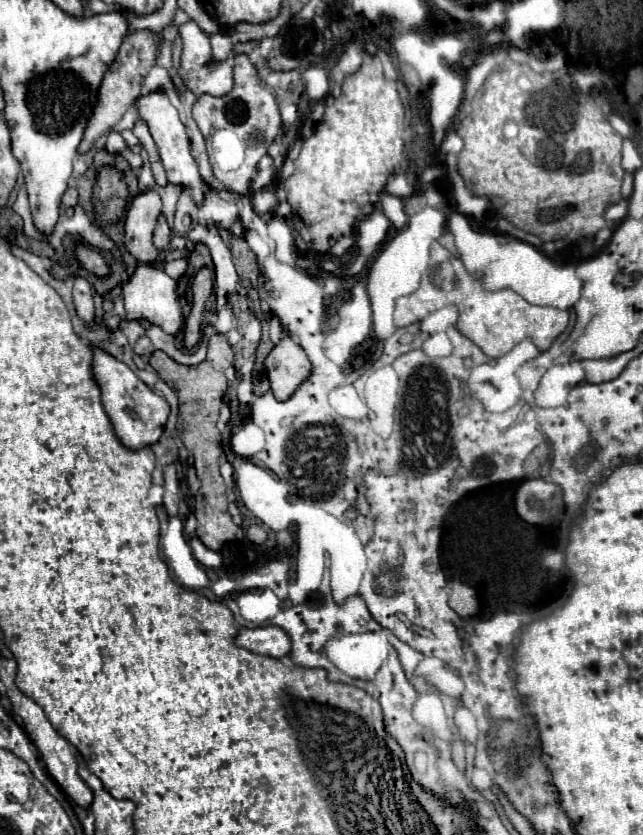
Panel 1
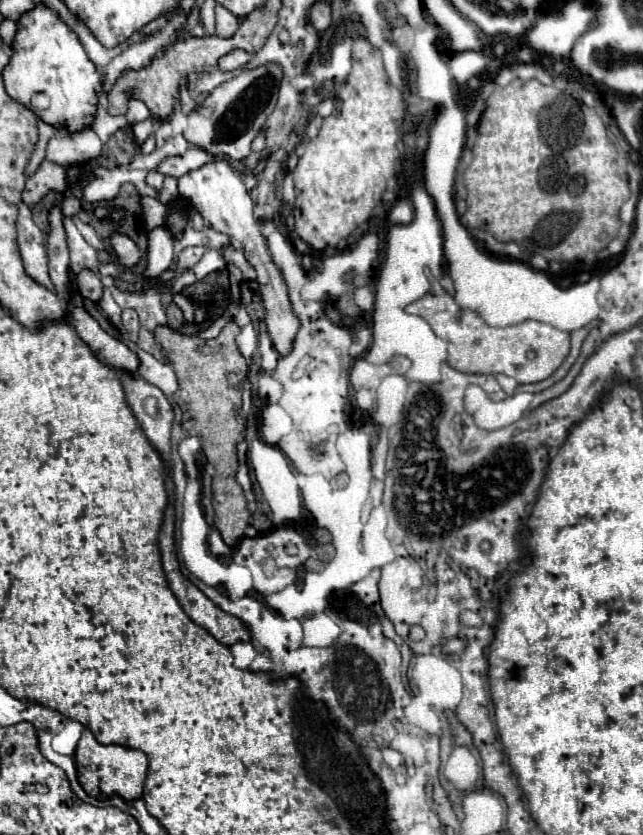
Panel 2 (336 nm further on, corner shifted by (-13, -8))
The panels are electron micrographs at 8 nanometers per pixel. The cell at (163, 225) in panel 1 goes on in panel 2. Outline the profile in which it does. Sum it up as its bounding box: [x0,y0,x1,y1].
[141,197,167,231]

